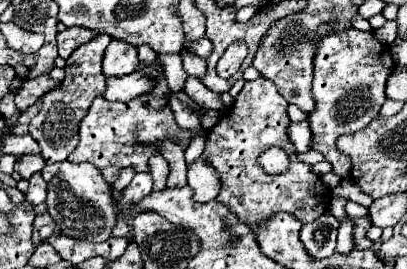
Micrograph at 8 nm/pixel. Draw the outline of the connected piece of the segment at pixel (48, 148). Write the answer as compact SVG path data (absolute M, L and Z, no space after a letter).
M95 36L95 40L79 46L79 50L75 50L67 60L65 80L61 88L51 90L41 98L41 110L31 120L29 134L37 140L41 156L47 164L67 160L67 156L79 142L79 122L85 118L87 110L91 108L91 102L105 92L105 76L101 72L101 60L109 42L111 42L109 36Z

